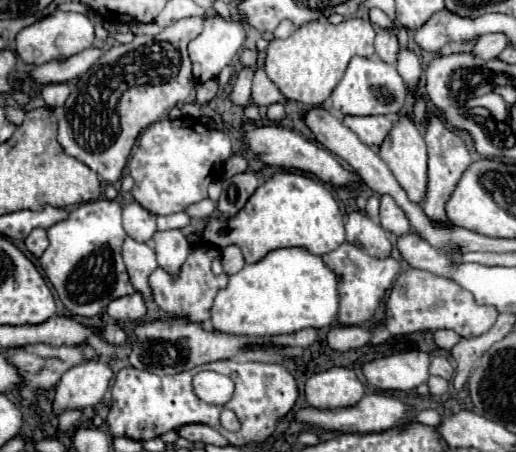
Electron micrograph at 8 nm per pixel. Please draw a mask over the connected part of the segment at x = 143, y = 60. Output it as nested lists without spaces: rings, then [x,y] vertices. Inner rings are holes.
[[[186,17],[156,37],[138,35],[128,45],[110,47],[98,63],[80,77],[64,103],[64,117],[58,123],[58,141],[66,153],[86,163],[104,181],[116,183],[140,131],[168,118],[172,107],[188,101],[194,79],[186,45],[200,35],[202,25],[202,17]]]

